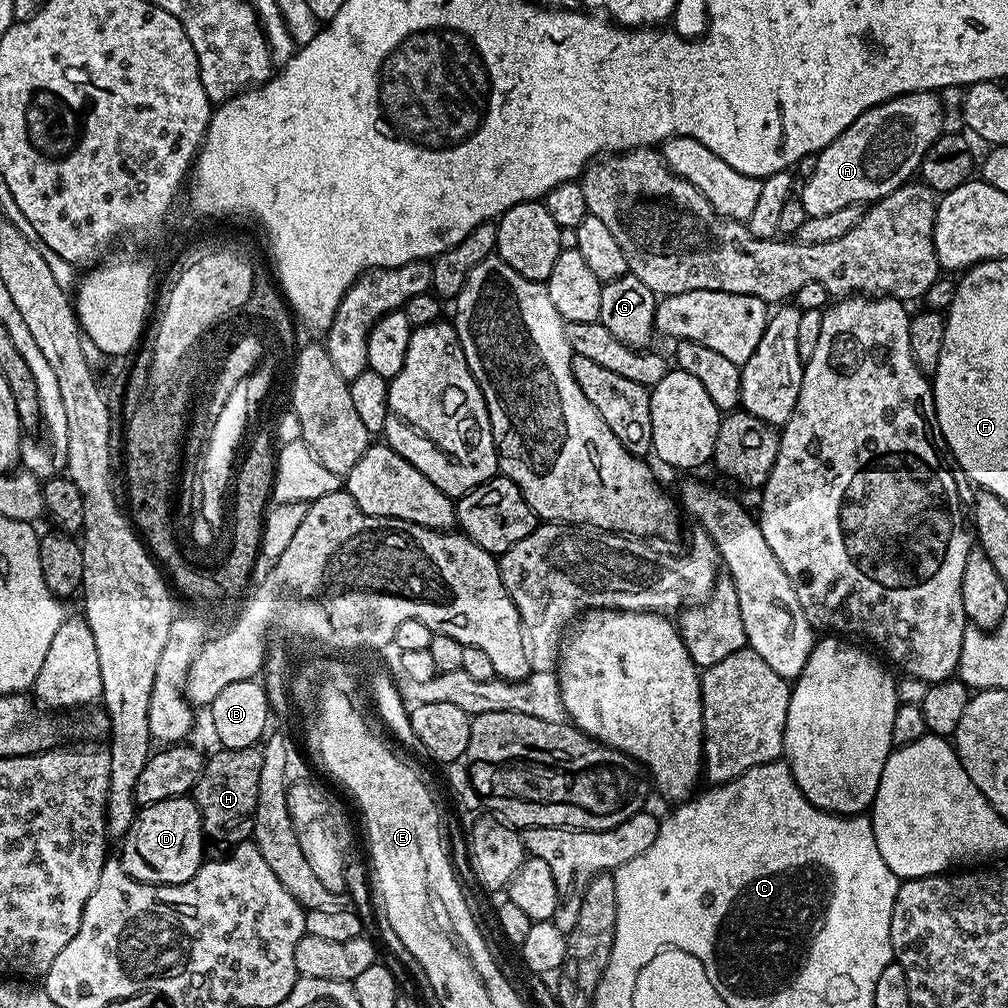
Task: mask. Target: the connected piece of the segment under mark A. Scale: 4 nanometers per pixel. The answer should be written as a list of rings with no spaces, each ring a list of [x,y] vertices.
[[[911,92],[890,98],[862,114],[844,131],[830,146],[826,146],[818,154],[817,169],[803,181],[804,189],[799,189],[798,199],[806,206],[806,214],[830,214],[834,210],[842,210],[842,206],[851,204],[867,205],[869,202],[881,200],[886,194],[898,190],[909,183],[917,175],[926,150],[945,131],[944,108],[940,105],[936,92]]]

